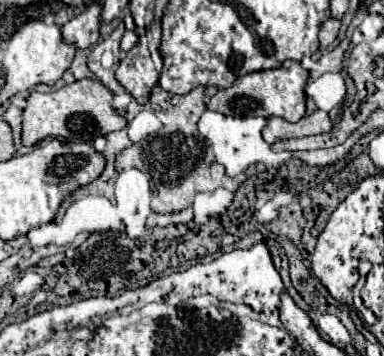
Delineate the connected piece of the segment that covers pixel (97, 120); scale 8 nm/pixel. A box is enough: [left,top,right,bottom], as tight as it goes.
[22,79,126,147]

